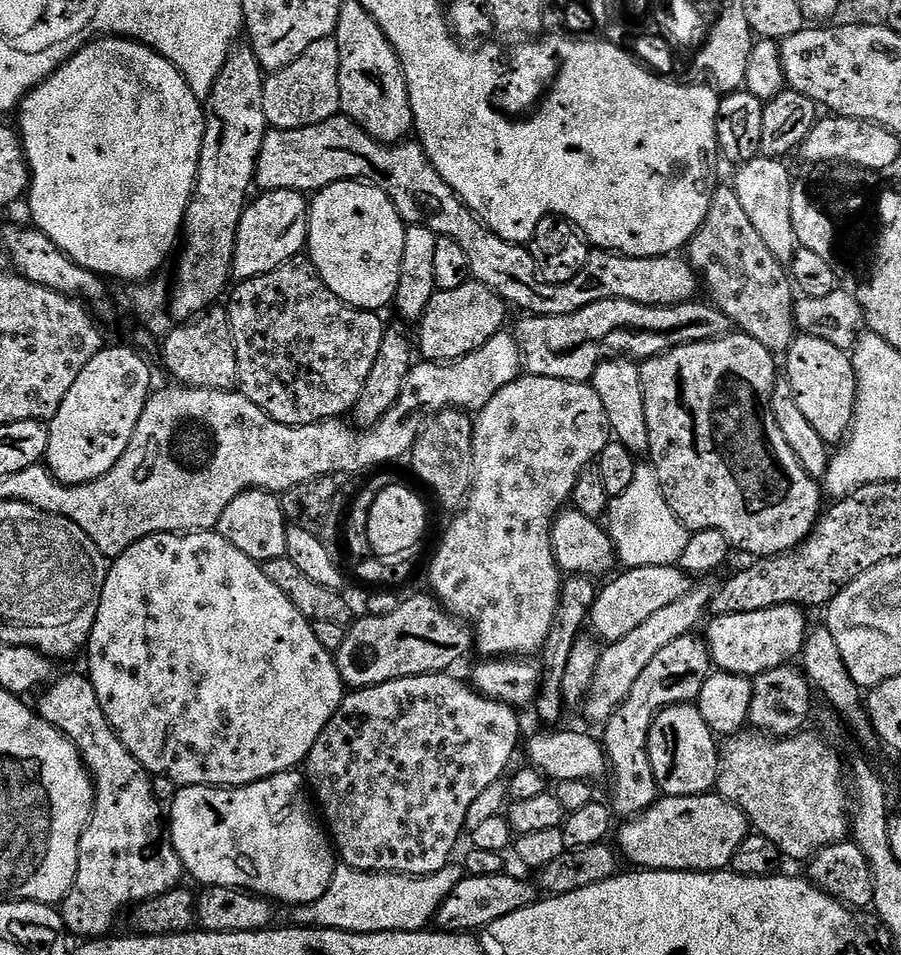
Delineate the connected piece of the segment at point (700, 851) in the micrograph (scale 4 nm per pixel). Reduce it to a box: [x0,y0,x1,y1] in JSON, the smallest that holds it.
[614,794,750,872]

